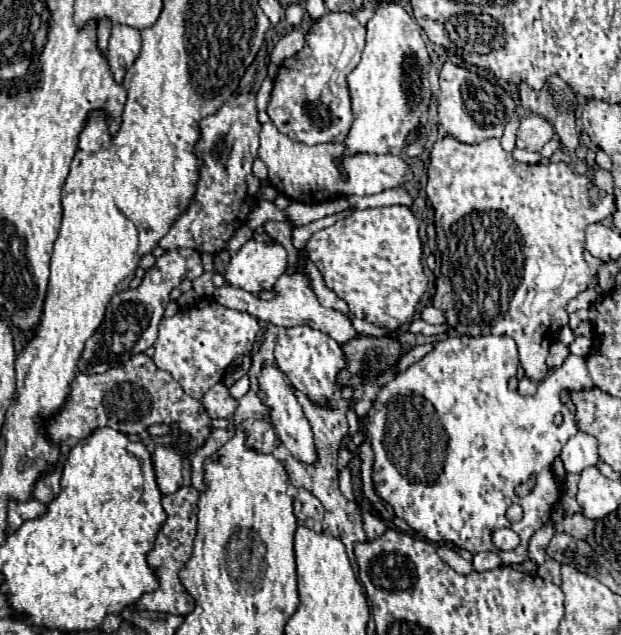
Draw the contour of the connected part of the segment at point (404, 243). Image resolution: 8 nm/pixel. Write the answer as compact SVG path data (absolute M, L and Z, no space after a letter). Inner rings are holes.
M410 207L354 211L332 227L314 233L306 243L306 253L322 271L326 287L344 299L356 317L398 331L414 321L428 289L418 229L420 219Z

